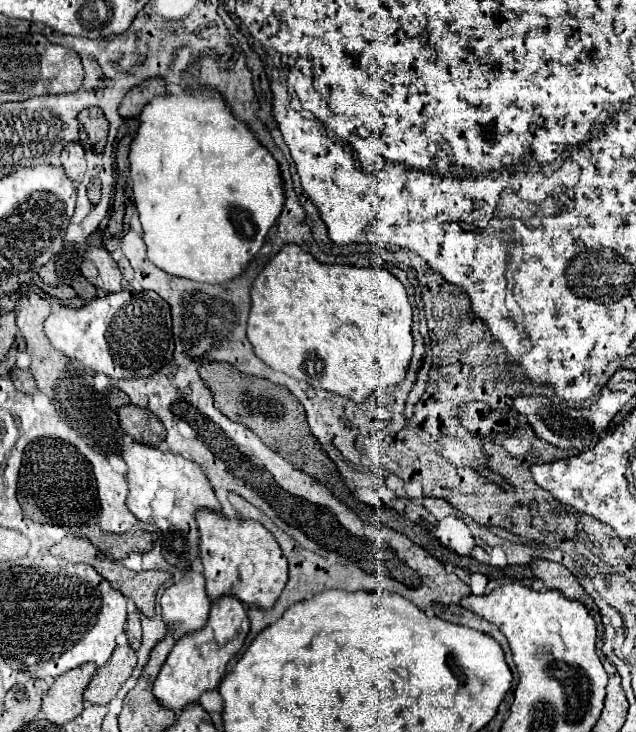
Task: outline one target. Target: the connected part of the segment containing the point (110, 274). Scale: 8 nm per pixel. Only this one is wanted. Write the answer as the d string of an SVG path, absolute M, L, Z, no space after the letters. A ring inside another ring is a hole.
M90 246L84 252L84 260L82 260L80 268L82 268L82 274L86 276L86 280L90 284L98 286L102 292L108 294L108 292L122 290L120 268L106 248Z

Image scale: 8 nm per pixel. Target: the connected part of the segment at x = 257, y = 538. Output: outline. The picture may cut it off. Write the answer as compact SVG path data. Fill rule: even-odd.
M202 508L196 512L200 530L200 560L204 564L206 592L210 600L232 594L244 604L272 608L288 580L288 564L280 544L260 522L250 518L226 518L214 510Z

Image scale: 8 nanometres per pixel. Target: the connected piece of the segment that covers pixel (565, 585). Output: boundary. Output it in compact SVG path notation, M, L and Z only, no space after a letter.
M540 558L532 560L532 562L530 562L530 568L532 568L532 574L534 574L536 578L540 578L546 588L550 588L550 590L560 590L566 598L572 598L572 600L582 602L582 604L588 608L588 612L590 612L594 618L598 618L598 608L596 608L594 600L586 594L586 590L578 584L578 580L574 578L574 574L572 574L568 568L564 568L564 566L558 564L558 562L540 560Z

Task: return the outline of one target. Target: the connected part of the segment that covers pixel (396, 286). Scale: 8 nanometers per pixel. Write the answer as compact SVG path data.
M286 244L260 270L250 290L252 308L248 340L254 354L270 368L304 380L314 388L362 402L370 392L402 382L412 358L412 306L404 284L382 268L356 268L346 264L322 264L298 244Z

